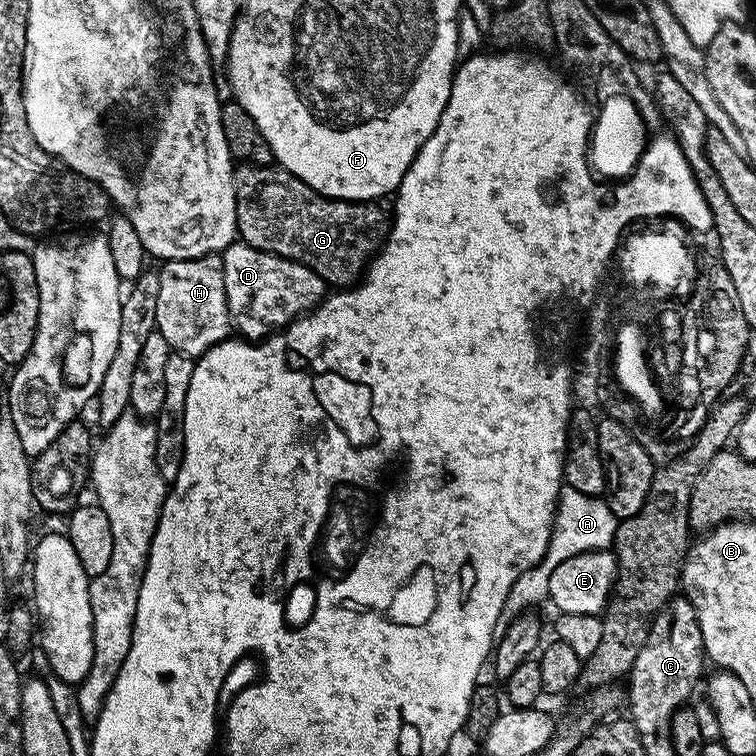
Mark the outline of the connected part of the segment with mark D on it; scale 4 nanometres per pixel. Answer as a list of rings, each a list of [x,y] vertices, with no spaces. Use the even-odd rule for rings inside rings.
[[[234,242],[224,249],[222,259],[228,316],[232,319],[232,328],[249,341],[260,342],[273,330],[283,330],[296,317],[311,312],[326,295],[325,282],[314,270],[269,252],[259,252],[249,244]],[[243,308],[253,308],[256,312],[264,308],[264,312],[244,316]]]

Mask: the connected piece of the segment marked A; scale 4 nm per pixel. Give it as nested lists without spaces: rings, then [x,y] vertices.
[[[567,486],[561,487],[560,499],[556,506],[556,521],[552,524],[550,542],[543,558],[535,564],[529,572],[524,572],[516,580],[515,586],[510,590],[506,602],[500,611],[500,624],[507,626],[512,621],[525,615],[531,604],[542,601],[548,595],[548,579],[550,574],[566,558],[574,558],[583,552],[603,552],[613,547],[616,539],[616,515],[610,510],[607,499],[598,496],[578,494],[578,490]]]

